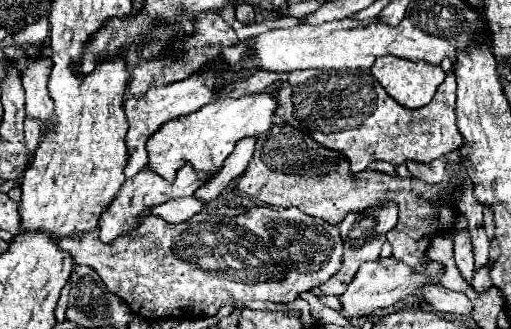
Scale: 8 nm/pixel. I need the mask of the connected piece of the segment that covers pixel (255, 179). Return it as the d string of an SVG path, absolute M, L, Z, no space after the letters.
M275 123L269 133L257 137L253 159L237 187L241 193L265 205L297 207L305 215L325 219L331 225L339 225L347 213L363 213L365 209L395 203L399 207L399 221L387 233L387 241L393 247L395 259L403 261L413 271L427 269L427 249L431 241L445 235L445 231L453 229L457 223L457 209L451 195L453 187L443 187L443 183L428 185L414 177L399 177L371 169L351 173L349 161L345 161L339 151L319 145L313 137L291 125Z

